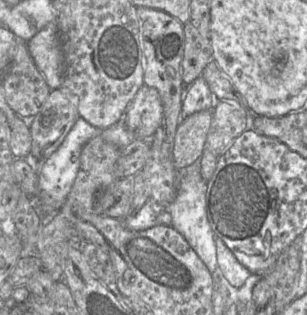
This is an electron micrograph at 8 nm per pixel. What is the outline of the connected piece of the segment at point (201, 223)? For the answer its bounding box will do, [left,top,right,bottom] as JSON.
[167,162,218,275]

